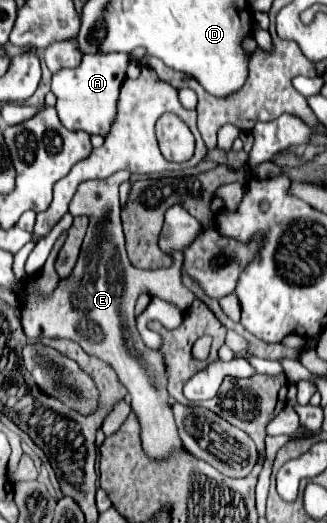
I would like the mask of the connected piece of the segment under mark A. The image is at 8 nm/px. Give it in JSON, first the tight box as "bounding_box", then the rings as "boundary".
{"bounding_box":[52,54,130,136],"boundary":[[[102,54],[102,56],[82,56],[82,64],[72,70],[62,70],[52,76],[52,92],[56,94],[56,110],[62,124],[68,130],[84,130],[88,134],[106,136],[110,124],[114,122],[116,100],[122,82],[126,80],[126,70],[130,64],[130,54]]]}

